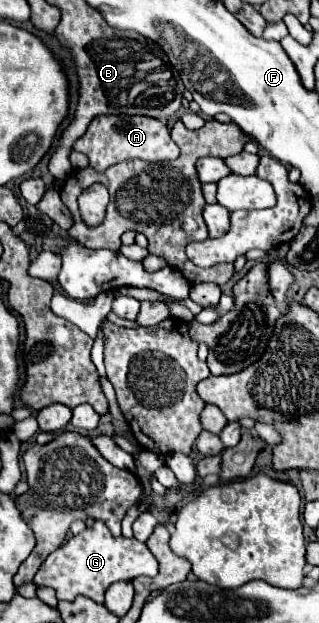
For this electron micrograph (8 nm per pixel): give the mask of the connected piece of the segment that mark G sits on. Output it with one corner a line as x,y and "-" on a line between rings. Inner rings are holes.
95,521
93,527
73,535
63,547
59,547
59,551
53,551
37,571
33,583
55,589
57,599
75,601
75,597
83,595
95,603
103,603
103,595
111,583
135,579
141,575
155,577
157,569
159,567
145,543
137,541
135,537
113,537
103,521

